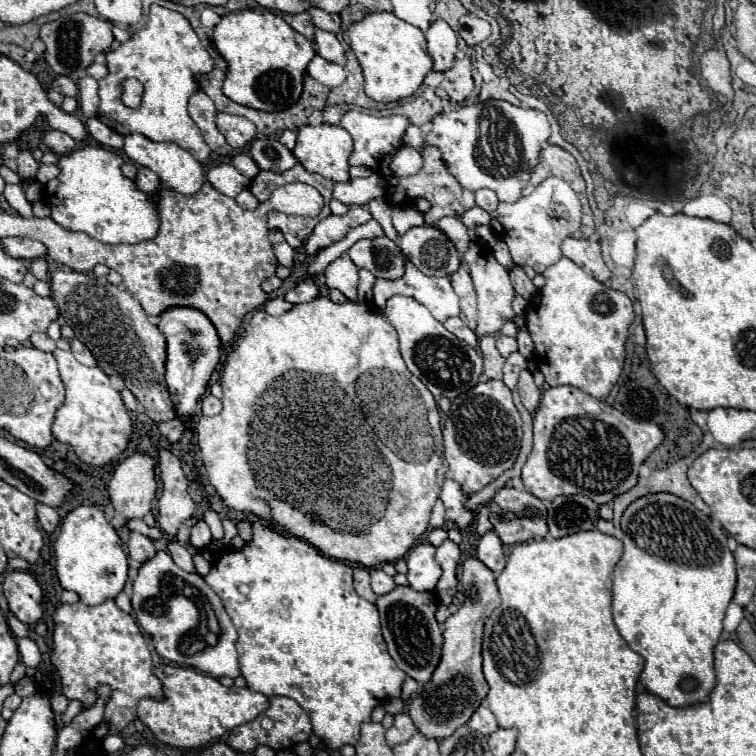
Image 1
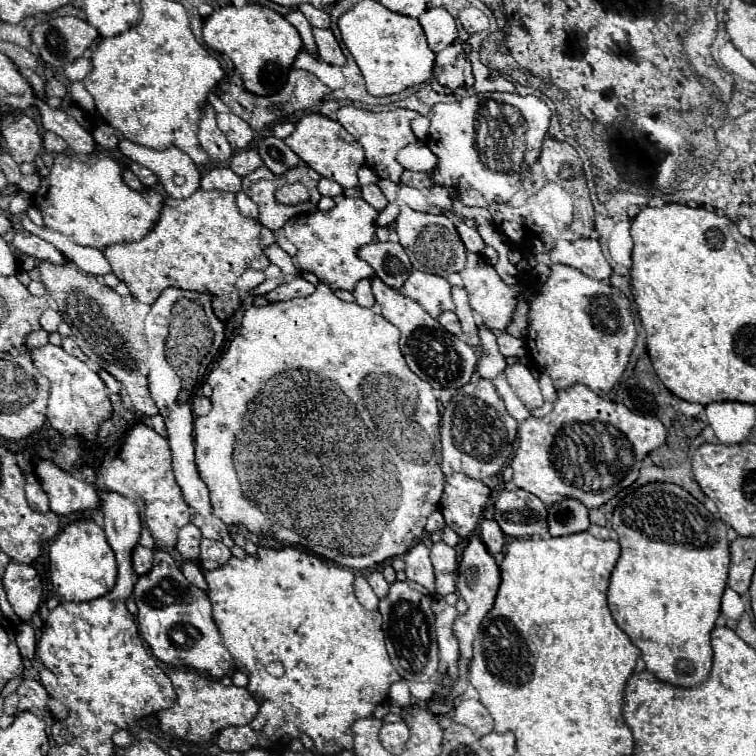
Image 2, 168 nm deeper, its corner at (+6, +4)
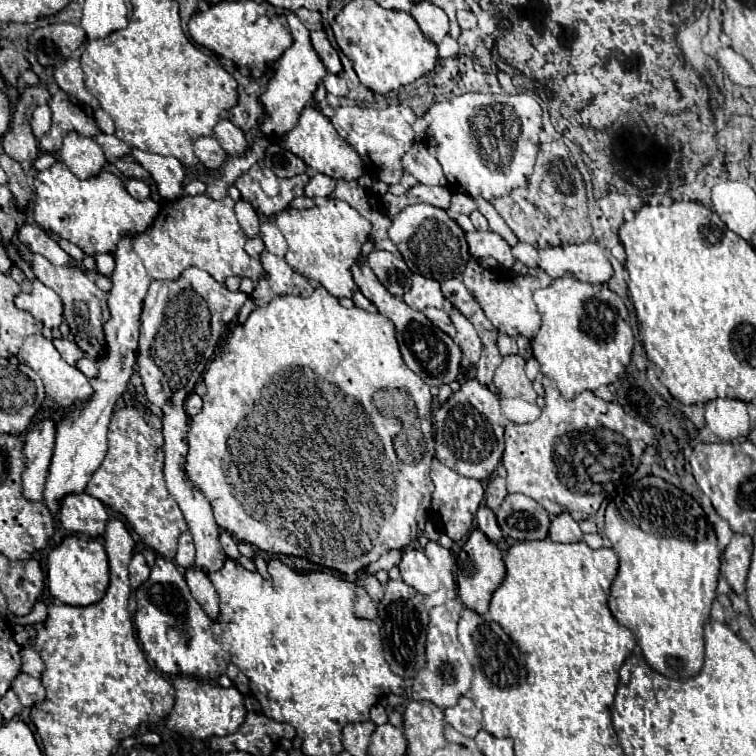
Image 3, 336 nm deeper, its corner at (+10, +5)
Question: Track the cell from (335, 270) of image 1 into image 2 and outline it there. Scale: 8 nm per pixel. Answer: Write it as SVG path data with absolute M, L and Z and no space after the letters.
M341 195L335 201L337 205L331 211L317 211L309 217L291 219L283 227L283 233L299 249L293 257L293 265L297 269L315 273L331 289L353 291L359 279L373 275L373 269L357 257L357 249L373 239L373 219L377 211L359 197Z

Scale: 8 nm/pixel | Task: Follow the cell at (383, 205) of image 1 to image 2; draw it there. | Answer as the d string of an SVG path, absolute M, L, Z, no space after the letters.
M303 115L297 121L295 131L285 139L285 143L299 155L301 161L305 161L309 167L313 167L323 177L337 181L343 189L357 189L357 191L360 189L363 199L375 211L383 211L387 207L388 201L377 185L362 186L359 183L357 169L363 165L363 149L355 141L355 137L345 131L345 127L341 123L337 123L329 117L323 117L323 115Z

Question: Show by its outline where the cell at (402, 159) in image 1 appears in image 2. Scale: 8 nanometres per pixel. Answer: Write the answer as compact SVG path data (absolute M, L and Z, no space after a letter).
M413 141L397 153L397 163L403 165L403 169L411 171L433 171L435 161L435 155L421 141Z

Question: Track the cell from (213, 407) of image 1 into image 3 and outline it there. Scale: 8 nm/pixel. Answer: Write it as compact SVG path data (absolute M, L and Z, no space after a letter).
M193 392L193 394L187 398L187 402L185 402L185 410L187 410L189 416L195 416L195 414L201 412L201 408L203 408L203 400Z

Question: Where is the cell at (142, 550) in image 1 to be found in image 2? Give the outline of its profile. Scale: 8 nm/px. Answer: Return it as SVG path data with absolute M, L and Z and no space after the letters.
M141 543L135 545L131 563L133 563L135 573L145 573L145 571L149 571L151 565L153 565L153 549L149 549L149 547L141 545Z

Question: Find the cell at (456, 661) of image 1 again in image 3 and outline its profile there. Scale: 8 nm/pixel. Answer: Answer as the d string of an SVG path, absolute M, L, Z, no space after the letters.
M473 530L467 544L461 548L461 552L457 556L457 594L459 594L459 600L467 608L471 608L479 614L485 614L489 608L489 600L491 600L493 592L501 586L503 578L505 578L503 552L481 530Z

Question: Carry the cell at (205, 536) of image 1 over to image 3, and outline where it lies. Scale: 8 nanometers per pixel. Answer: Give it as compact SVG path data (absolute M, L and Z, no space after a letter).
M185 532L179 538L179 548L177 548L177 556L175 556L175 564L181 568L193 568L195 562L195 546L193 546L193 538L189 536L189 532Z

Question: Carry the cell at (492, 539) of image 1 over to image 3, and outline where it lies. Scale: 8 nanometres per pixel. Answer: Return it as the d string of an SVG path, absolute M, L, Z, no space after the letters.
M481 504L481 508L477 510L477 528L491 540L491 542L499 542L501 540L501 528L497 524L495 512L491 508L487 508L485 504Z

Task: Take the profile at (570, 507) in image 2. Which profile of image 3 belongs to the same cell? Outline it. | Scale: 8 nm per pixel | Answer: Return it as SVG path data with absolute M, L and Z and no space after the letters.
M563 512L561 516L555 516L551 520L549 538L553 542L581 542L583 540L583 532L581 532L579 524L567 512Z

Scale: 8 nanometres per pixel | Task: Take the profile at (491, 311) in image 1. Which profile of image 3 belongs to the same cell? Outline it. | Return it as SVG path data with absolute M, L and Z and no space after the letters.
M471 260L463 272L463 284L477 298L477 302L481 304L487 318L493 322L493 326L501 334L507 334L511 338L525 336L531 340L537 334L537 330L541 326L541 316L533 302L533 292L537 288L549 286L551 282L553 282L553 278L549 278L549 274L541 268L525 268L523 266L523 274L519 274L515 278L507 278L493 270L485 270L477 260Z

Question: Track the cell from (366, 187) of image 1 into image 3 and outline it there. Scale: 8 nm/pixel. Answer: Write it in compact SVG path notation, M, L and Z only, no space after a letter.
M313 174L309 184L305 186L305 196L307 198L327 198L335 188L335 180L325 176L325 174Z

